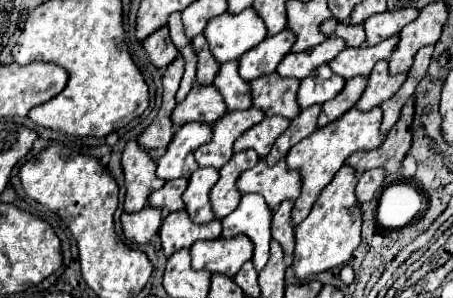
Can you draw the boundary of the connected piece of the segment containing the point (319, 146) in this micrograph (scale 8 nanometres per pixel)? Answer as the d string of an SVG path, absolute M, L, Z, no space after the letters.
M352 107L348 113L338 117L336 121L316 129L312 135L304 137L296 147L290 149L286 161L290 169L298 169L302 173L302 193L292 209L292 223L298 225L304 217L308 217L312 205L316 203L320 191L334 179L336 171L344 165L344 161L356 151L370 151L384 143L384 135L380 133L382 109L374 107L370 111L360 111Z

